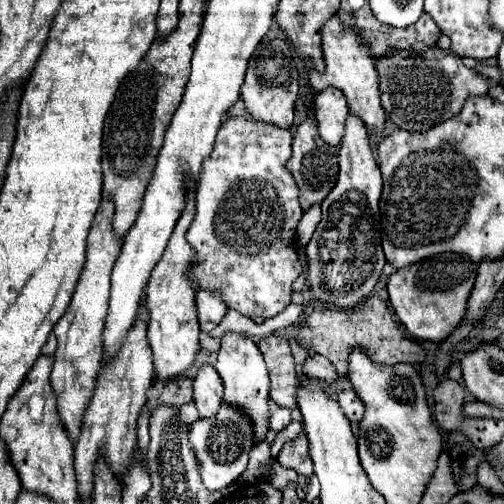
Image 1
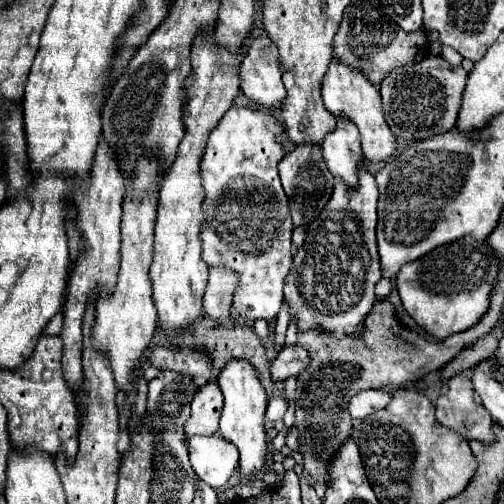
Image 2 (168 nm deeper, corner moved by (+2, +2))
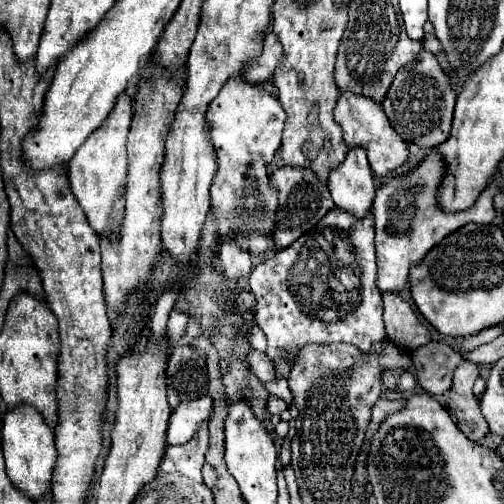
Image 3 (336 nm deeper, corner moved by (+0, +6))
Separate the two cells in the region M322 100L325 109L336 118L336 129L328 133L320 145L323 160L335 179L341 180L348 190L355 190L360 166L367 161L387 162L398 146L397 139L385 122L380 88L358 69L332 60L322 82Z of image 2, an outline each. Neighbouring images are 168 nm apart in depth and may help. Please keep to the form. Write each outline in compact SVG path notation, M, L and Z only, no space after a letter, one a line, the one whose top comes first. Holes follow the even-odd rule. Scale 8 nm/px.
M332 60L322 82L322 100L325 109L335 116L351 121L361 136L365 162L379 163L389 160L397 149L397 139L385 122L380 88L373 85L358 69L346 67Z
M336 118L336 129L326 135L320 147L323 160L333 177L341 180L348 190L355 190L360 166L365 163L356 125L344 118Z

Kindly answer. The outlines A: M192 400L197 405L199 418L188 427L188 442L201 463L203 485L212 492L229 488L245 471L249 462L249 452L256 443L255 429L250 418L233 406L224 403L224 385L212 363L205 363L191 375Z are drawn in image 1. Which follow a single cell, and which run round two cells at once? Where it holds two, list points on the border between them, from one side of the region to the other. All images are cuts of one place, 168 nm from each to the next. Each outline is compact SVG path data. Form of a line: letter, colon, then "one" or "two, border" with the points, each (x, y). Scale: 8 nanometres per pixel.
A: two, border (223, 403), (212, 416), (200, 418)

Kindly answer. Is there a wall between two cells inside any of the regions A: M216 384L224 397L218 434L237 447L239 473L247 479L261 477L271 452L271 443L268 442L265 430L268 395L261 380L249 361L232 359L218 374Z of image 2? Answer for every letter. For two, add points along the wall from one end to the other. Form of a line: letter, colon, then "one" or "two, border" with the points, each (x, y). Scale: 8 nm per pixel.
A: one

